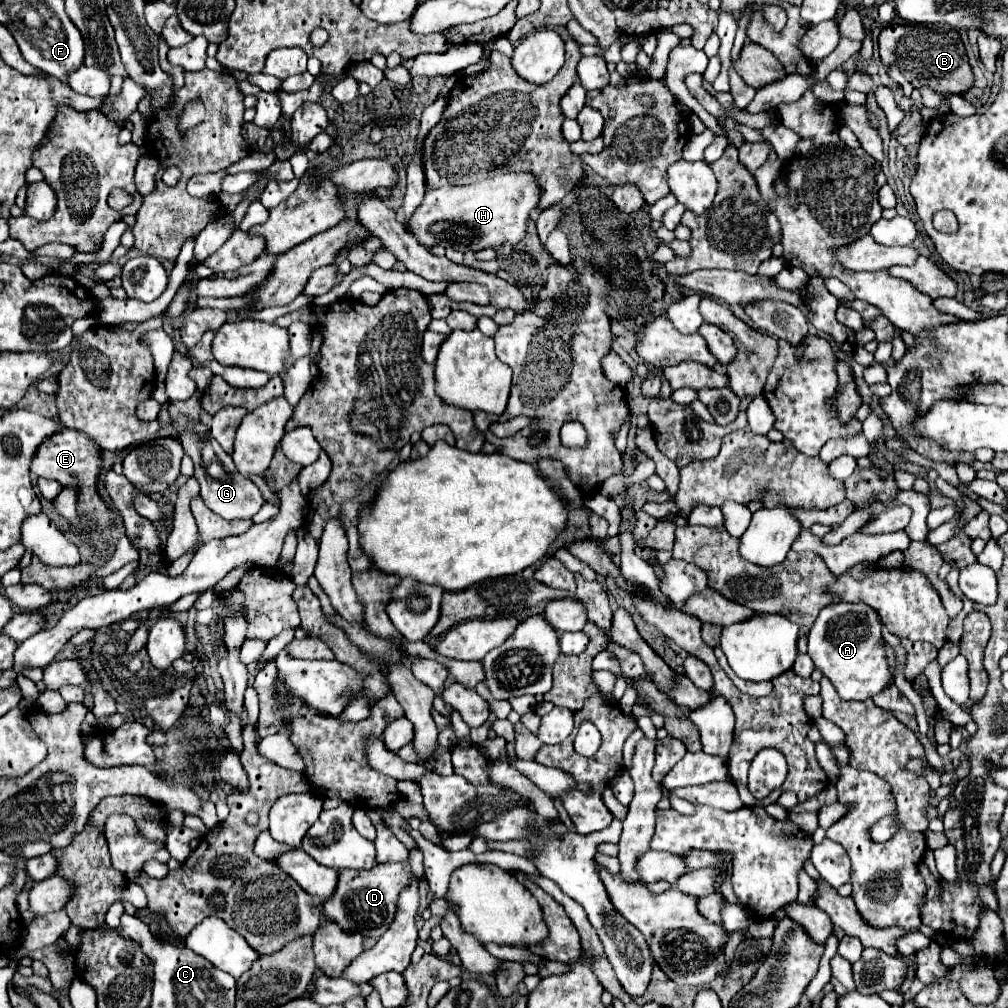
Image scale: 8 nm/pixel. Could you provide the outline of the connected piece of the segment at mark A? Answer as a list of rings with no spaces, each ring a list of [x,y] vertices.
[[[831,604],[825,606],[809,632],[809,656],[831,680],[843,700],[867,700],[881,692],[893,678],[885,660],[881,622],[877,612],[867,604]]]

